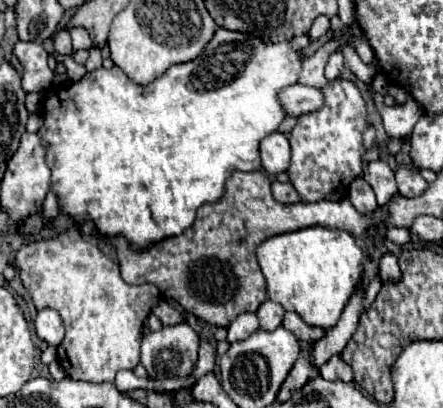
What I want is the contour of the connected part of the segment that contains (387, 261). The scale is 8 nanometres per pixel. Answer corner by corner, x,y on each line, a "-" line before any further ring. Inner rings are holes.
386,254
380,258
380,278
382,282
390,282
390,280
398,280
400,276
400,268
398,268
398,260
392,254

